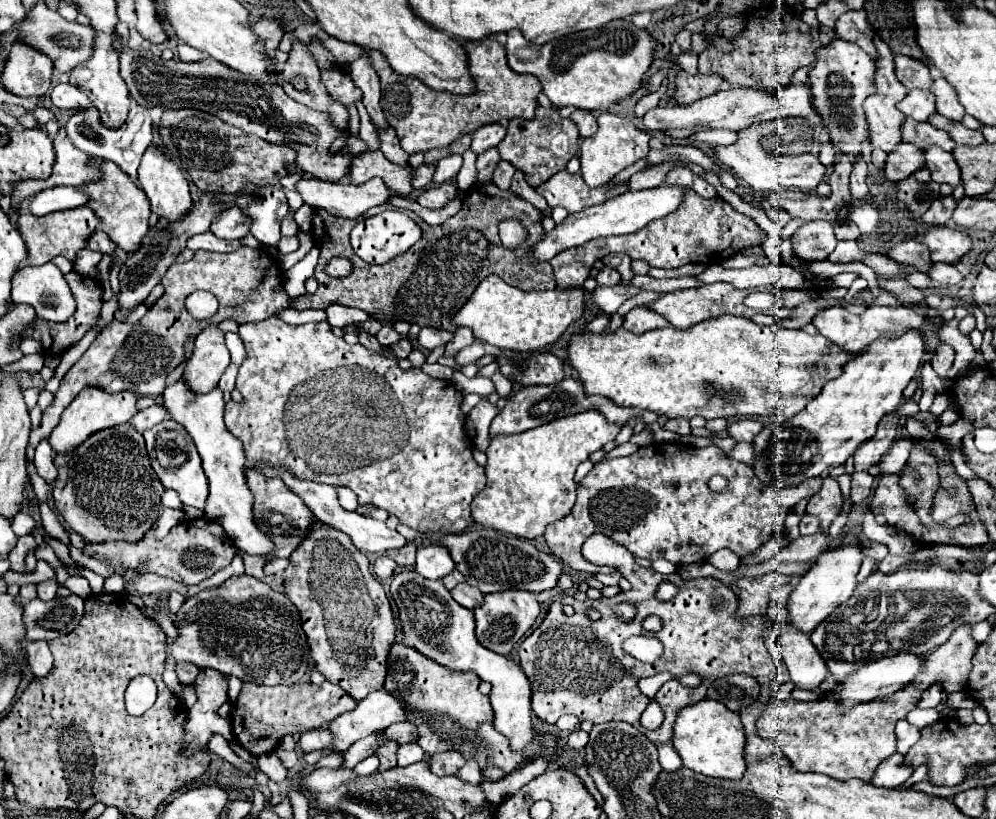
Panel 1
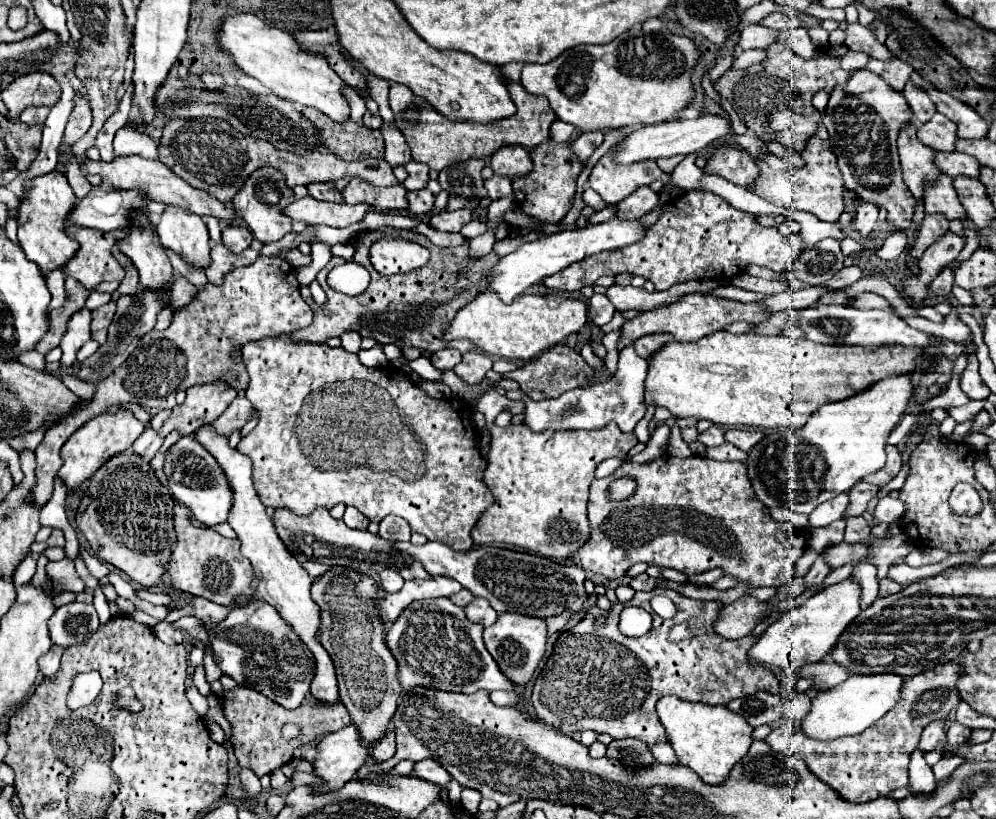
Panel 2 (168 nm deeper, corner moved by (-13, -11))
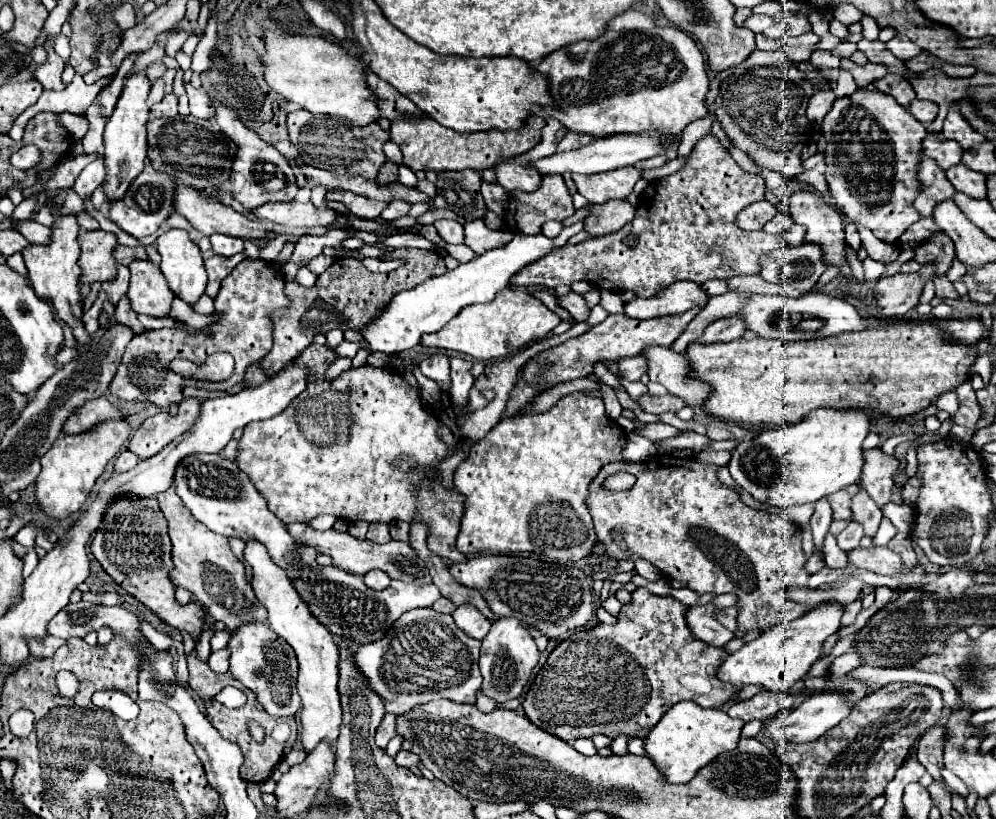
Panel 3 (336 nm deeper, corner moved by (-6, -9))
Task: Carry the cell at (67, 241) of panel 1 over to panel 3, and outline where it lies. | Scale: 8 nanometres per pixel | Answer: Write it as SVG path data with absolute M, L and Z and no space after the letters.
M95 230L79 232L79 268L81 268L81 282L107 282L115 280L117 276L117 262L113 258L113 250L117 248L117 238L111 232Z

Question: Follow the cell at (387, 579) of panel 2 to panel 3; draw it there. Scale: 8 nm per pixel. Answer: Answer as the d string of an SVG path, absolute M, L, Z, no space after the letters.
M371 570L371 572L367 572L365 576L363 576L363 580L365 580L365 584L369 586L369 588L373 588L373 590L385 590L387 586L389 586L389 576L385 574L385 572L381 572L381 570Z

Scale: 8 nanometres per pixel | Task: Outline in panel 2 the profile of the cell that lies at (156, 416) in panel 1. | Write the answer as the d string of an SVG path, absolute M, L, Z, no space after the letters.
M148 426L148 428L140 434L140 438L134 442L132 452L134 452L134 454L140 454L146 462L150 462L150 460L154 458L154 454L160 450L162 442L164 442L164 438L160 438L160 434L158 434L154 428Z

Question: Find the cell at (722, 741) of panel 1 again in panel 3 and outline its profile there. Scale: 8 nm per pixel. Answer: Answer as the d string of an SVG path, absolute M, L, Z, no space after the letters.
M679 702L669 708L669 712L665 712L665 716L649 732L649 736L645 738L645 752L657 766L657 770L665 774L667 782L685 784L697 774L699 768L737 746L743 724L743 720L733 720L723 710L707 710L693 702Z

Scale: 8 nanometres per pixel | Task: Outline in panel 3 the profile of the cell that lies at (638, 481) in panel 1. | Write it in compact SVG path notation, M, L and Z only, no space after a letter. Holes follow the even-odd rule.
M657 454L645 462L607 464L591 482L587 506L595 522L599 544L605 546L609 556L621 560L629 558L629 554L637 554L659 568L667 580L677 580L697 594L735 594L737 628L743 634L749 630L765 632L777 624L791 622L813 608L797 604L787 596L793 584L805 584L807 578L807 572L803 570L807 560L801 546L801 528L779 514L767 514L745 506L733 488L717 480L717 466L713 464L701 464L695 458L675 458L669 454ZM617 472L629 472L637 478L631 490L611 492L603 486L607 476Z

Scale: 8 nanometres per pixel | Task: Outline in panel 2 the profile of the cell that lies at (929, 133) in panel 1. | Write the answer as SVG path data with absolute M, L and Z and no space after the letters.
M954 150L952 154L948 152L934 152L934 164L948 176L970 176L970 178L978 178L978 168L980 164L976 162L976 158L972 158L970 154L962 154L958 150Z

